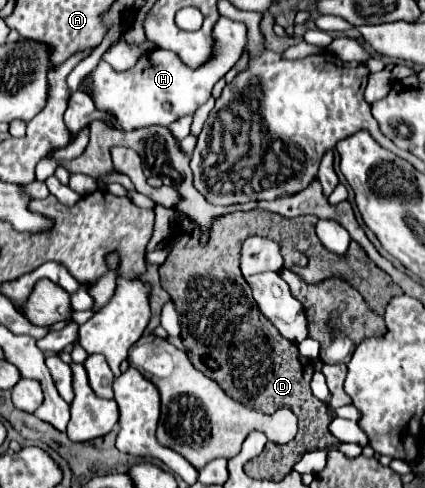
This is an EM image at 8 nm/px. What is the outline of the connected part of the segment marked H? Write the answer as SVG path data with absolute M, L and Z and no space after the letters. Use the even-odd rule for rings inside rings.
M219 16L211 36L215 42L213 54L199 68L189 68L181 62L177 54L157 48L153 52L143 54L133 68L123 72L113 70L107 62L99 62L97 68L87 74L85 82L81 82L81 90L91 94L97 110L103 114L109 112L123 130L169 126L181 116L195 114L195 110L209 100L215 82L223 78L241 58L241 52L247 44L247 26L243 22Z

